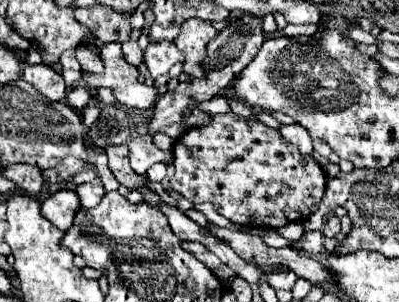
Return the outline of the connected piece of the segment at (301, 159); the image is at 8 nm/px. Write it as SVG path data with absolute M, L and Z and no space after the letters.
M235 113L211 115L211 123L187 129L173 145L173 165L173 191L187 197L191 203L211 201L217 213L243 227L277 229L293 221L305 221L313 211L317 211L327 183L323 167L319 167L311 155L303 155L297 145L289 143L277 129L267 127L261 121L241 119Z

